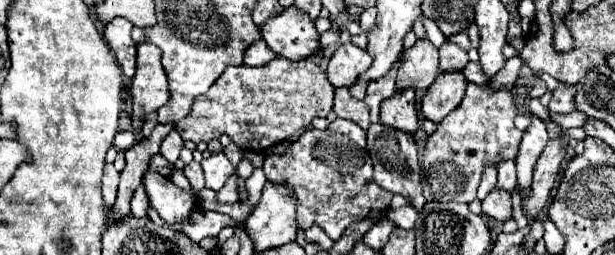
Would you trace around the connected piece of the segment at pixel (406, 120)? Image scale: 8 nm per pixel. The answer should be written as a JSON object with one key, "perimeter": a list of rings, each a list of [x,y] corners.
{"perimeter":[[[408,87],[408,91],[396,91],[392,97],[384,99],[380,105],[380,123],[406,133],[416,133],[418,115],[412,87]]]}

